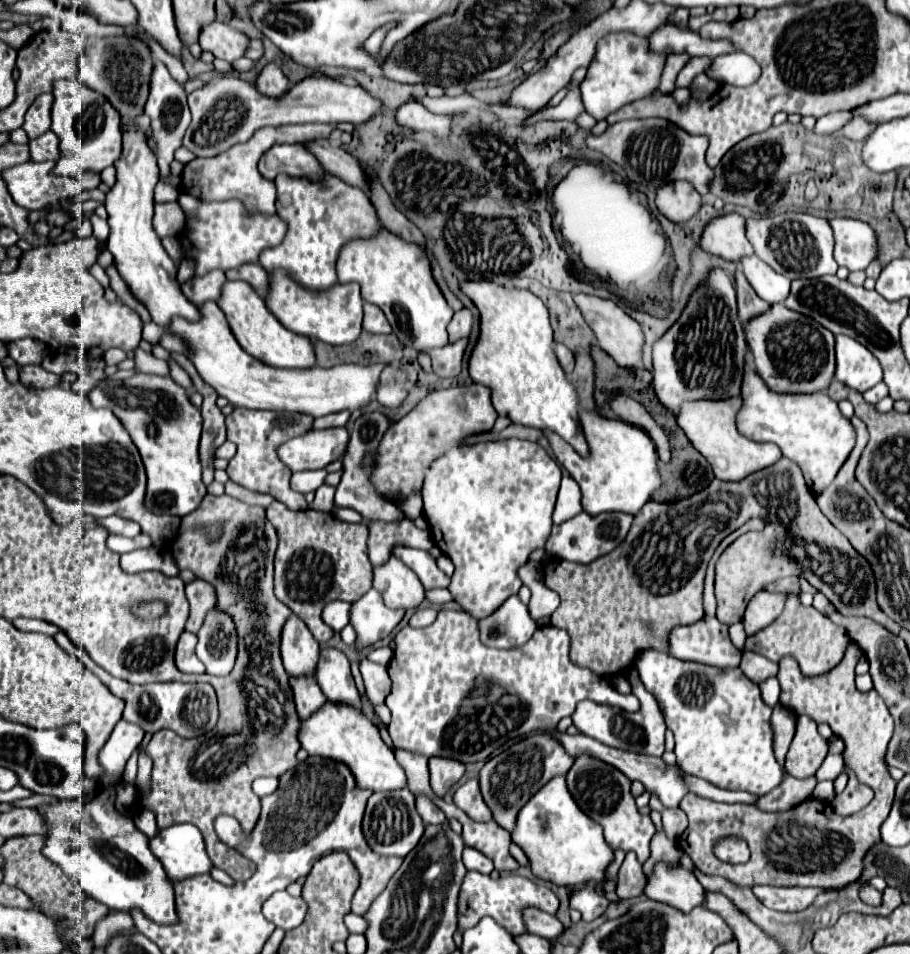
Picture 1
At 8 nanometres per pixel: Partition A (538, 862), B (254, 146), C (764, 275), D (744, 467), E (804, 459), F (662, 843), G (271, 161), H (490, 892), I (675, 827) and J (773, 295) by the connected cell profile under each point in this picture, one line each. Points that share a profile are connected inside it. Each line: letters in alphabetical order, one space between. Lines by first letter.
A
B
C J
D
E
F
G
H
I

